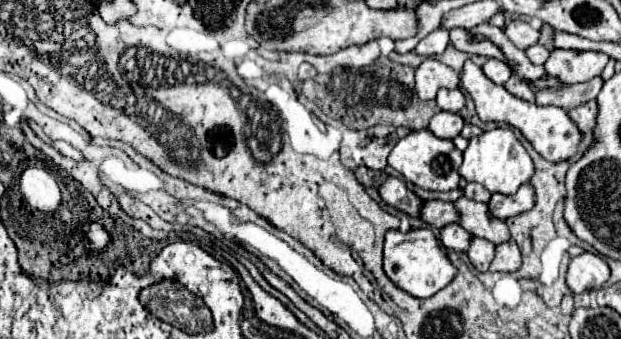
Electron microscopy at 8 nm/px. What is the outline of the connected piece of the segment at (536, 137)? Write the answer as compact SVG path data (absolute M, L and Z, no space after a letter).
M466 60L464 70L462 70L462 86L474 98L476 112L484 122L508 124L508 126L520 130L522 136L534 146L534 150L548 162L558 164L558 162L570 160L576 154L576 150L582 142L582 132L578 130L578 126L574 124L574 120L568 116L568 112L564 108L538 106L536 102L526 102L526 100L512 96L504 86L498 86L492 80L488 80L486 74L482 72L482 68L470 60Z

